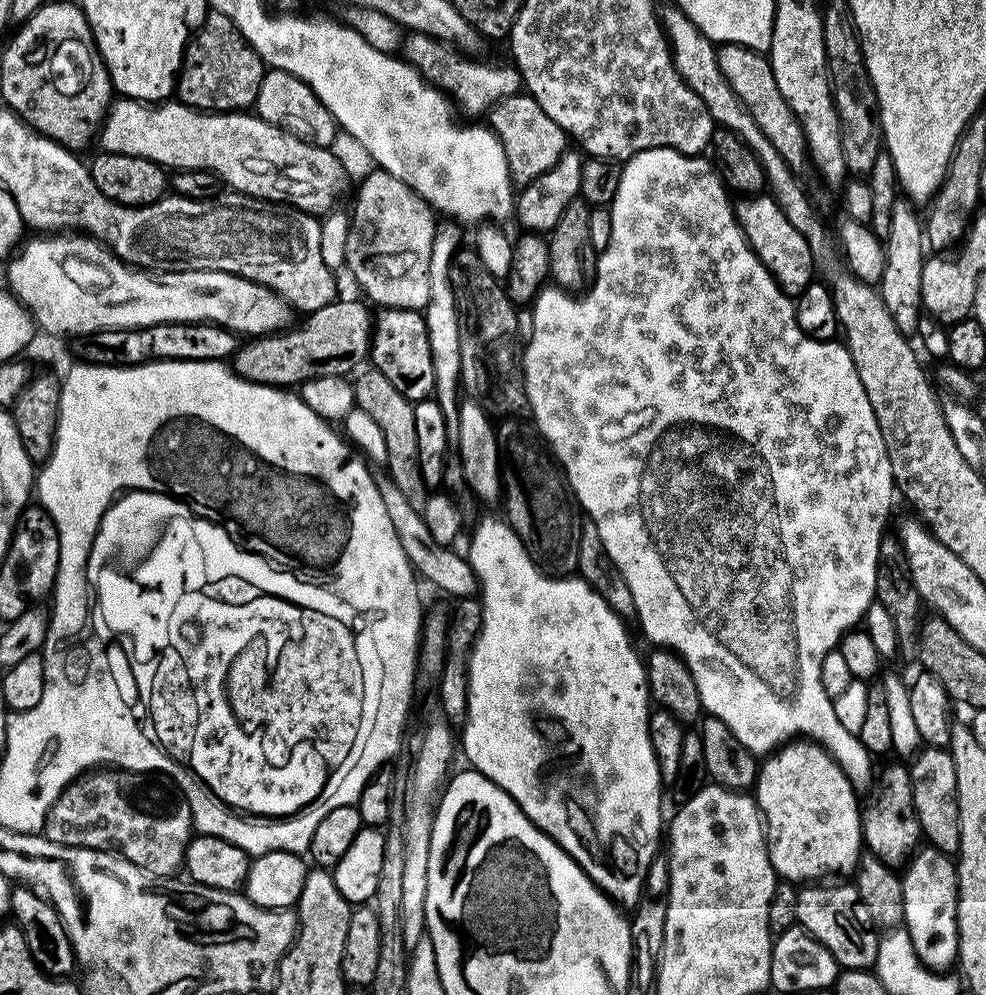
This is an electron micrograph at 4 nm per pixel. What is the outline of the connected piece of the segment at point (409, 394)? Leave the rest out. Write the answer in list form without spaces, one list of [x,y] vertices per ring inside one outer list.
[[[393,306],[385,307],[381,312],[384,313],[375,317],[372,329],[371,363],[385,374],[406,399],[415,402],[427,397],[435,389],[436,382],[425,317],[414,309]]]

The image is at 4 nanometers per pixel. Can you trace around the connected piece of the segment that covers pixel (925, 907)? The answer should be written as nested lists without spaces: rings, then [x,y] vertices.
[[[925,846],[916,856],[916,861],[902,872],[902,924],[907,929],[910,942],[917,958],[925,968],[946,970],[950,964],[955,965],[960,955],[960,935],[956,922],[956,881],[951,863],[940,864],[946,860],[945,853],[931,846]]]

